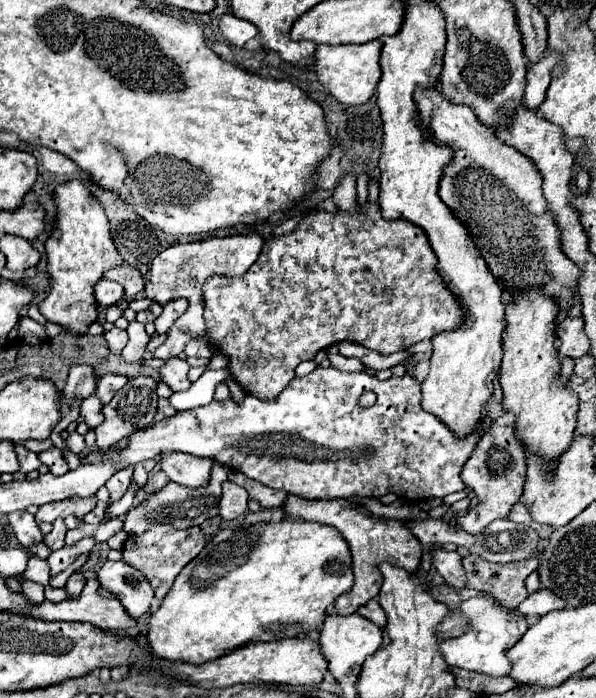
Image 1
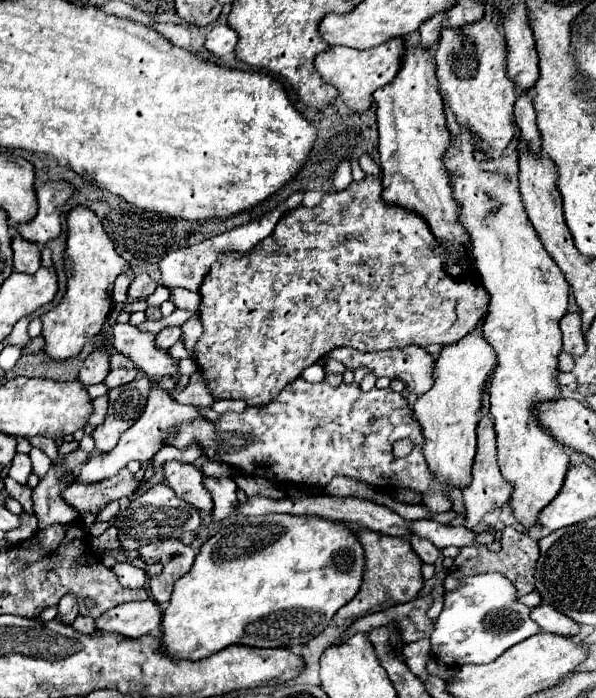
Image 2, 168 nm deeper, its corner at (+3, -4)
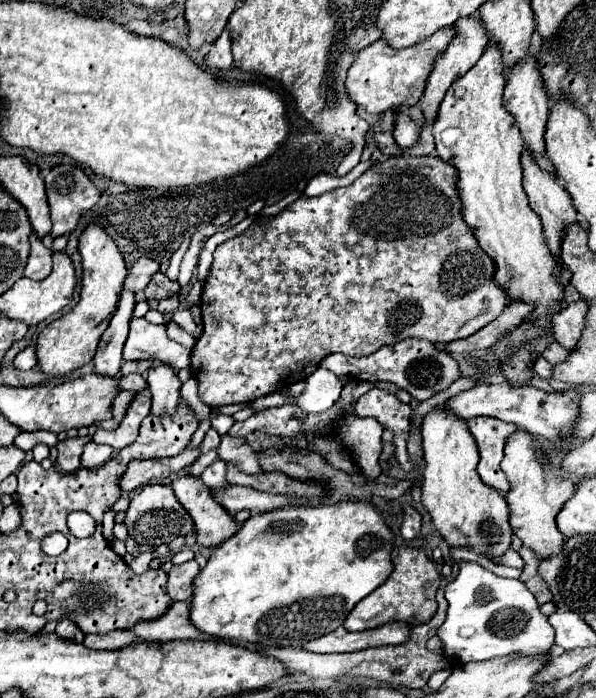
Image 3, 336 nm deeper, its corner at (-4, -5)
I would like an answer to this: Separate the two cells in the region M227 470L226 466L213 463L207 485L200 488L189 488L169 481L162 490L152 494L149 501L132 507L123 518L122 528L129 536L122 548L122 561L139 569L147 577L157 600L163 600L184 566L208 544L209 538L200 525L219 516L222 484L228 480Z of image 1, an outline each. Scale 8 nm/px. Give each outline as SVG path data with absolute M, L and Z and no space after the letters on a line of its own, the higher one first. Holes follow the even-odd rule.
M213 463L207 485L200 488L189 488L169 481L162 490L152 494L151 499L143 505L132 507L123 518L122 528L127 534L139 534L147 530L152 521L168 521L175 528L186 529L200 526L206 520L219 516L219 501L222 494L222 484L228 480L228 468L218 463Z
M152 521L143 533L128 535L122 548L122 561L147 577L157 600L163 600L184 566L201 553L209 539L200 526L178 529L168 521Z

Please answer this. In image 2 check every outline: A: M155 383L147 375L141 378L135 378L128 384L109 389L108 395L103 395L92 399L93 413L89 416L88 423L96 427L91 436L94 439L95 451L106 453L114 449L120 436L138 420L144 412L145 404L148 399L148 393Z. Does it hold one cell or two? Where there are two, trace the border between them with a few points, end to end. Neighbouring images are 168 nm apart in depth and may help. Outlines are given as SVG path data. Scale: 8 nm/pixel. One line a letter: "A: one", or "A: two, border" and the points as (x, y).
A: two, border (108, 394), (103, 422), (96, 427)

